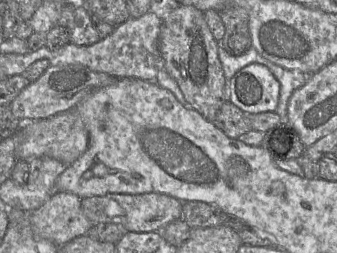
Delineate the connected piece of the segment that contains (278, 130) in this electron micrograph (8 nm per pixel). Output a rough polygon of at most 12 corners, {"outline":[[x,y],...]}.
{"outline":[[288,122],[266,131],[263,147],[275,161],[298,159],[306,149]]}

